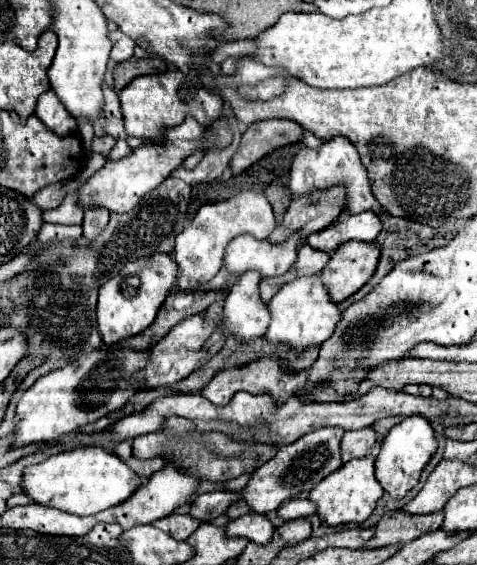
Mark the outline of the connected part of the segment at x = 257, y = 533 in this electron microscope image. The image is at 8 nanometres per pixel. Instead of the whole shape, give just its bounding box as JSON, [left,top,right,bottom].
[226,512,274,544]

